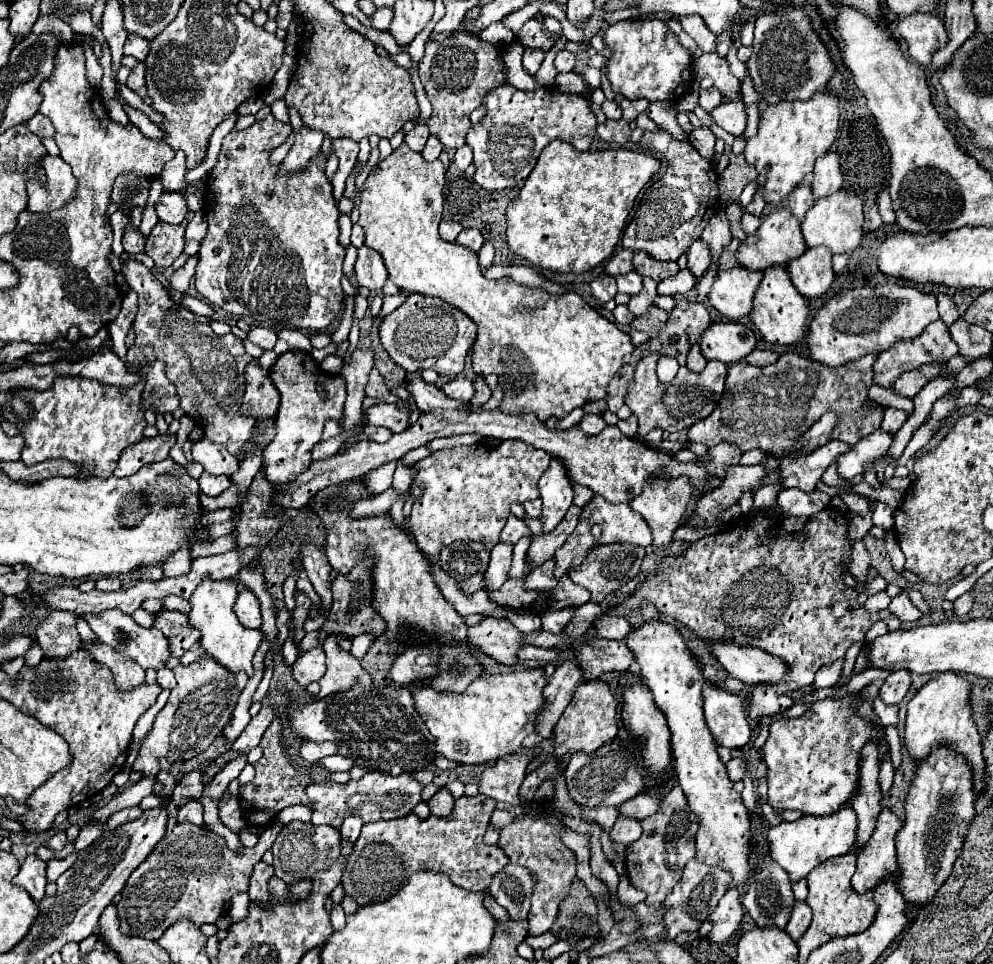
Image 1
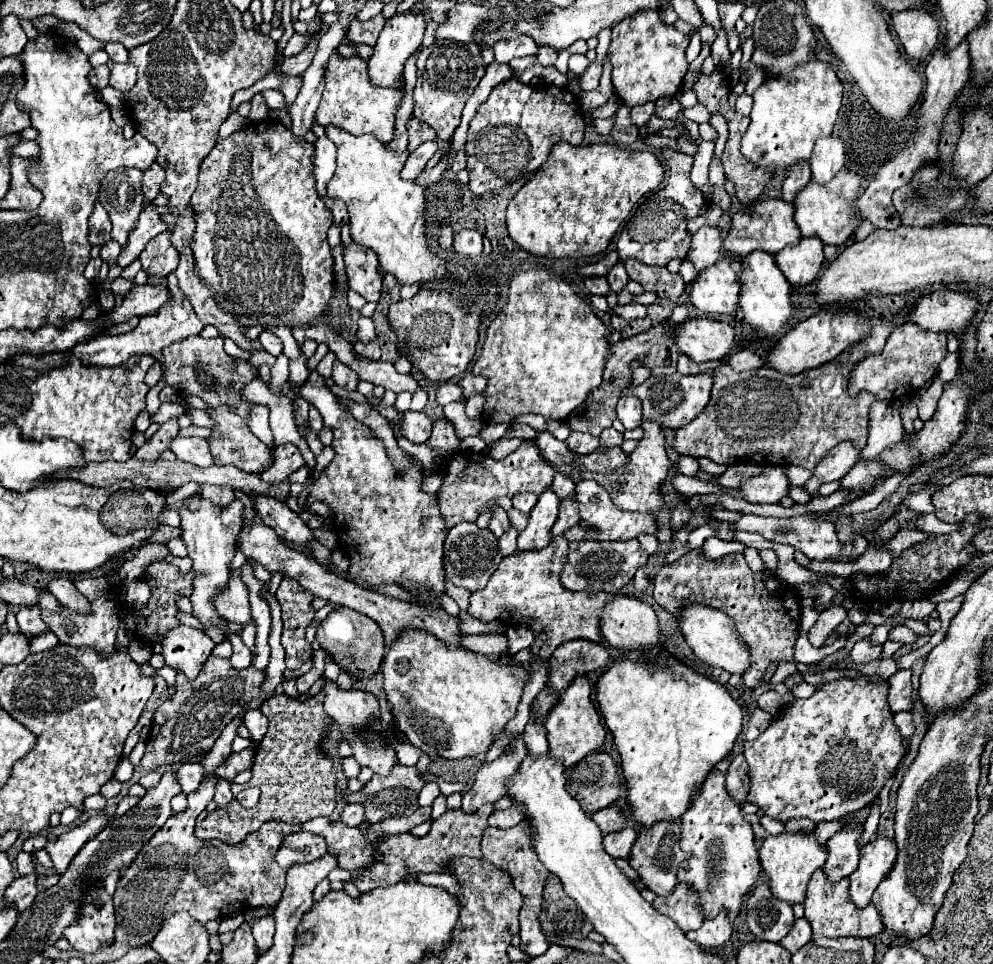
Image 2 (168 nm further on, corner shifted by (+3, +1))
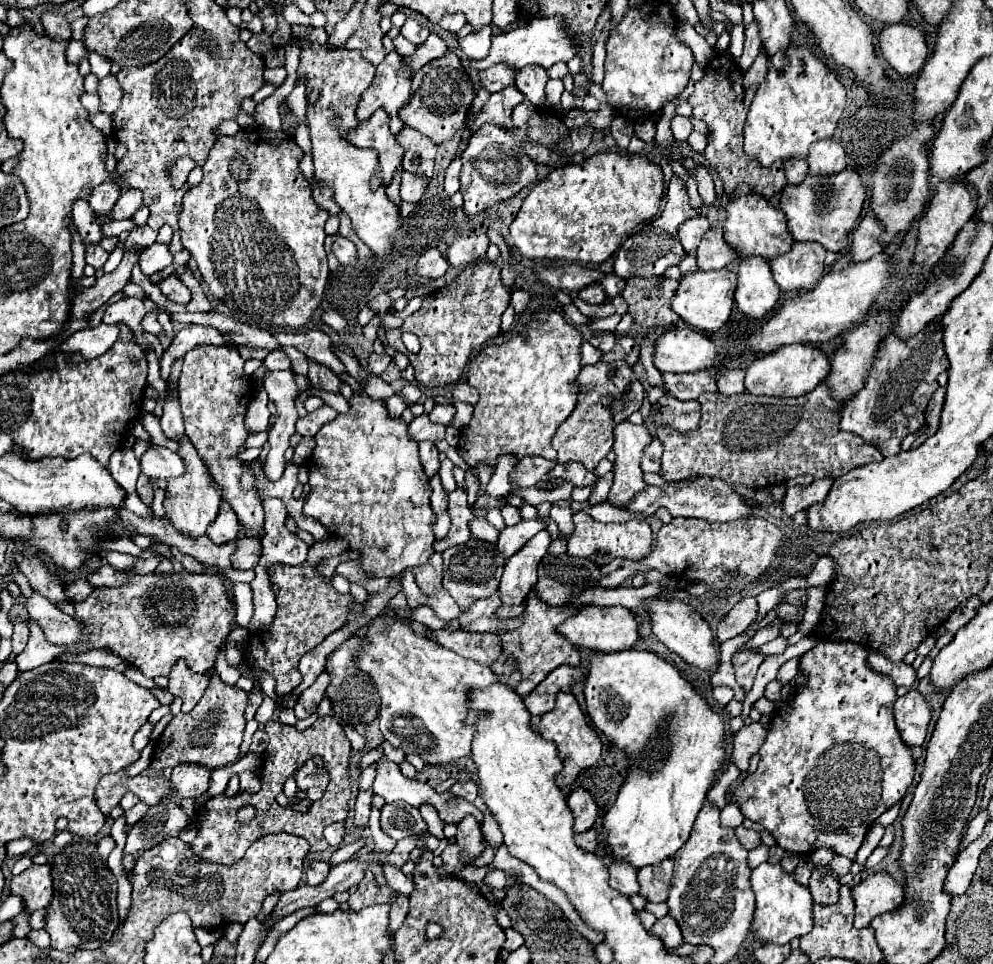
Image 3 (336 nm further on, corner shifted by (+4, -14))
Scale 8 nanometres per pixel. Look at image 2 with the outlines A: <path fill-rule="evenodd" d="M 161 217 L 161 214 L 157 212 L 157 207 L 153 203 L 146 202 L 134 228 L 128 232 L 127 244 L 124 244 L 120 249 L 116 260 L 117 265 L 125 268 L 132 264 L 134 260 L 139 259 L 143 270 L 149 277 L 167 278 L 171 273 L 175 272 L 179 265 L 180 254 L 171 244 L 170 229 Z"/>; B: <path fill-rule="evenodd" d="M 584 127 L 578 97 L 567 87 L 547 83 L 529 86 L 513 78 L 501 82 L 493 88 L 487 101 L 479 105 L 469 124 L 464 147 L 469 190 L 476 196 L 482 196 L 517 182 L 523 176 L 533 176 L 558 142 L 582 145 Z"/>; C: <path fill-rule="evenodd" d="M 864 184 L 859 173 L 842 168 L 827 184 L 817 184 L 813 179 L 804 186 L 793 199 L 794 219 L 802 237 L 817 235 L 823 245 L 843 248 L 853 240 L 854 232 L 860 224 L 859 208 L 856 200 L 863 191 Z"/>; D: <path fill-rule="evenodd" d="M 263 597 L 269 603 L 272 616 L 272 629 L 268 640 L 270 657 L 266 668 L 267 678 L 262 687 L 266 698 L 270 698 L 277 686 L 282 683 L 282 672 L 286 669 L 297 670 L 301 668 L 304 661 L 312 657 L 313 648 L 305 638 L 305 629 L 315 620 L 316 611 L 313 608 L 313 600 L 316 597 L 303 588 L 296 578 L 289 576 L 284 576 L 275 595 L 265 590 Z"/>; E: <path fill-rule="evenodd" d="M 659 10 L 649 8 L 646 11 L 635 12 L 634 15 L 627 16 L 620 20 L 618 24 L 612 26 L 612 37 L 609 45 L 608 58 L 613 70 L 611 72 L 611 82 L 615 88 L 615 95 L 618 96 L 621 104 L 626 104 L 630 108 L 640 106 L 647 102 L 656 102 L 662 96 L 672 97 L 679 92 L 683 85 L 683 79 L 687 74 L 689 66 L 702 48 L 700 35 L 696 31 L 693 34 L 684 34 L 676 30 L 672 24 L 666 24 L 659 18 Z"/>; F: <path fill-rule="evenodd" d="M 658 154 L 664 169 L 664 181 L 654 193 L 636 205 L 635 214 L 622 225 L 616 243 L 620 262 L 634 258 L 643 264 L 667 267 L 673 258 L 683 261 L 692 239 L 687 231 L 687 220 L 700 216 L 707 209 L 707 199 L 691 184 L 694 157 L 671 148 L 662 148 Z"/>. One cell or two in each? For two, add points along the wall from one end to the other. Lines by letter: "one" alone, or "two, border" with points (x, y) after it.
A: two, border (168, 228), (160, 231), (145, 246), (138, 258)
B: one
C: one
D: two, border (275, 595), (281, 609), (282, 629), (280, 644), (284, 651), (284, 666), (286, 668)
E: two, border (690, 35), (688, 45), (684, 50), (684, 58), (689, 64)
F: one

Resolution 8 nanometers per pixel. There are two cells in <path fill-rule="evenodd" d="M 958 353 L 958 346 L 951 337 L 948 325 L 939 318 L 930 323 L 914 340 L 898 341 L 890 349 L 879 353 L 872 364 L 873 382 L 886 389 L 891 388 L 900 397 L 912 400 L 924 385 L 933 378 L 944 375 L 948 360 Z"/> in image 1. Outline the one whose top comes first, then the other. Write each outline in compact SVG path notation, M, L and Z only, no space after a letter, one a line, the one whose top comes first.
M938 319L924 329L918 337L910 341L898 341L897 344L892 345L890 349L879 353L875 358L875 362L872 364L874 376L873 382L878 386L891 388L894 384L894 380L902 373L914 371L919 369L921 365L931 363L932 361L946 361L959 353L958 346L953 341L948 325Z
M940 360L921 365L919 369L898 376L894 380L894 384L891 385L891 390L900 397L908 397L912 400L920 393L924 385L932 381L933 378L944 375L946 368L947 362Z

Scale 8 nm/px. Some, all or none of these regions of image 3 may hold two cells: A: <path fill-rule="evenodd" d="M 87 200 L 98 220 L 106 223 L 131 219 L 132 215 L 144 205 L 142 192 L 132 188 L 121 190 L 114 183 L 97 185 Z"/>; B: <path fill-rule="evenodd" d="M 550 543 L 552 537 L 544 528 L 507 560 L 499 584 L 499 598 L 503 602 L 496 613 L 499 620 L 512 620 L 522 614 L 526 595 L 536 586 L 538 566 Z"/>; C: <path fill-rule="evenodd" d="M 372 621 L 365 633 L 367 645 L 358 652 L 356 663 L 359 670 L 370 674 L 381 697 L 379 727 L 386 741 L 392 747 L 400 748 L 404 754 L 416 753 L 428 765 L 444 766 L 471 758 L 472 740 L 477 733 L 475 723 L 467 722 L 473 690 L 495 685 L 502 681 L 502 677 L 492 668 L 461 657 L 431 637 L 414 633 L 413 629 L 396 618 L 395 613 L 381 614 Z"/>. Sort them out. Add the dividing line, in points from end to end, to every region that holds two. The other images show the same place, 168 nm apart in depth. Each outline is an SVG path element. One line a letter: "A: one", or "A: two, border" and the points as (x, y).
A: two, border (121, 190), (110, 212), (114, 219)
B: one
C: one

